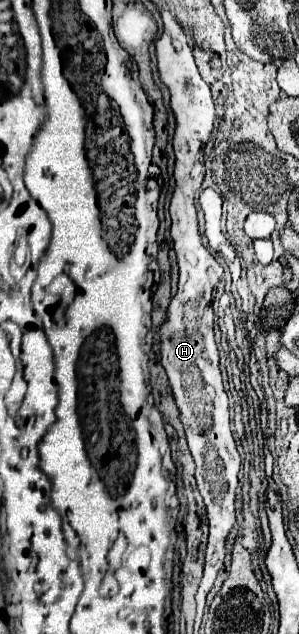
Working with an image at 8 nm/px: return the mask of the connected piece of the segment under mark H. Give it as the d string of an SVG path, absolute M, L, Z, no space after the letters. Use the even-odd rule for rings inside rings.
M164 18L164 34L156 40L156 56L158 56L158 72L162 82L170 88L170 106L176 116L176 132L174 132L176 190L170 202L170 216L172 216L170 236L180 266L178 294L172 298L168 308L168 320L160 328L160 336L162 336L160 354L162 354L162 366L170 380L170 388L180 408L180 420L184 424L186 440L196 462L198 490L204 498L208 522L210 522L206 570L202 584L196 592L198 616L202 616L206 594L210 592L216 574L224 568L226 538L230 530L236 526L234 504L236 504L236 488L238 488L238 472L240 472L240 454L236 450L236 442L230 430L228 396L222 386L222 374L218 366L218 350L214 342L214 326L212 326L214 324L212 298L216 294L224 270L200 240L196 206L194 206L194 194L200 190L206 174L204 146L214 130L216 110L210 96L210 88L200 78L200 72L194 64L188 38L182 26L174 18Z

